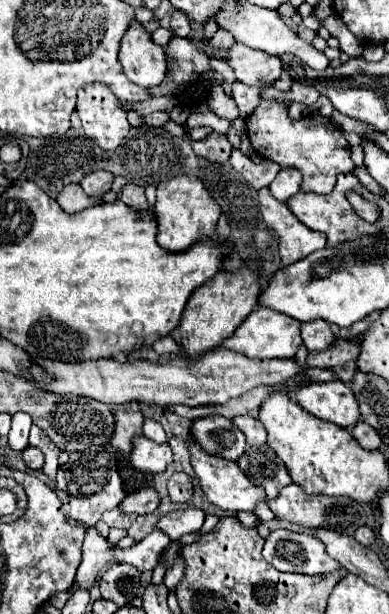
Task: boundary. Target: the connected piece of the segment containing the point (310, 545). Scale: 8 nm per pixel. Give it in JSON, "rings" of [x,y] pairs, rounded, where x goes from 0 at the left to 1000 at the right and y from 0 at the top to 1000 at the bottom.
{"rings":[[[712,862],[681,878],[676,907],[728,933],[835,936],[877,927],[871,914],[846,907],[825,878],[738,862]]]}

